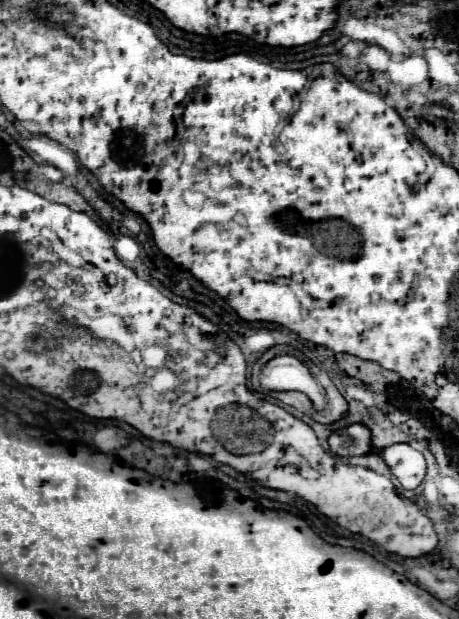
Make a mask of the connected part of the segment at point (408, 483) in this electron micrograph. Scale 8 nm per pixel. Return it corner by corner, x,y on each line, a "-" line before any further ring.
392,444
382,448
378,454
406,490
418,488
426,474
426,460
418,450
410,444

